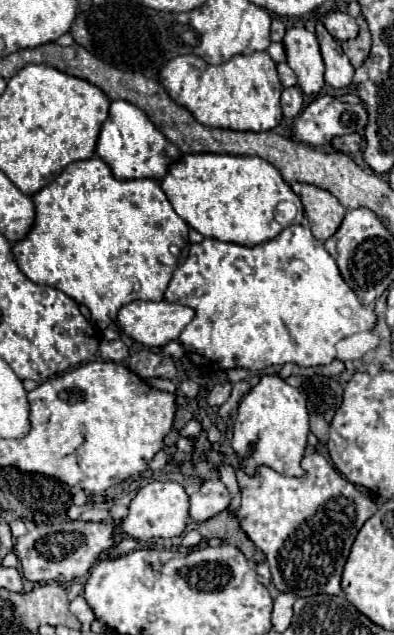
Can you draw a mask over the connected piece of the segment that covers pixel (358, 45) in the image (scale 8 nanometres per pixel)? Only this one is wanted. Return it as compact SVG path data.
M359 16L357 18L357 24L359 24L359 36L353 38L353 40L347 40L343 42L343 52L349 56L351 64L355 68L359 68L365 58L369 56L371 52L371 34L369 34L369 28L367 28L367 22L365 22L365 16Z

